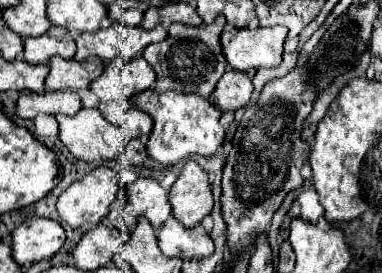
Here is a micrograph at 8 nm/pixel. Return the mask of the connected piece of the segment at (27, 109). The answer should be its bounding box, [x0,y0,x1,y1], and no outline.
[17,91,81,119]

